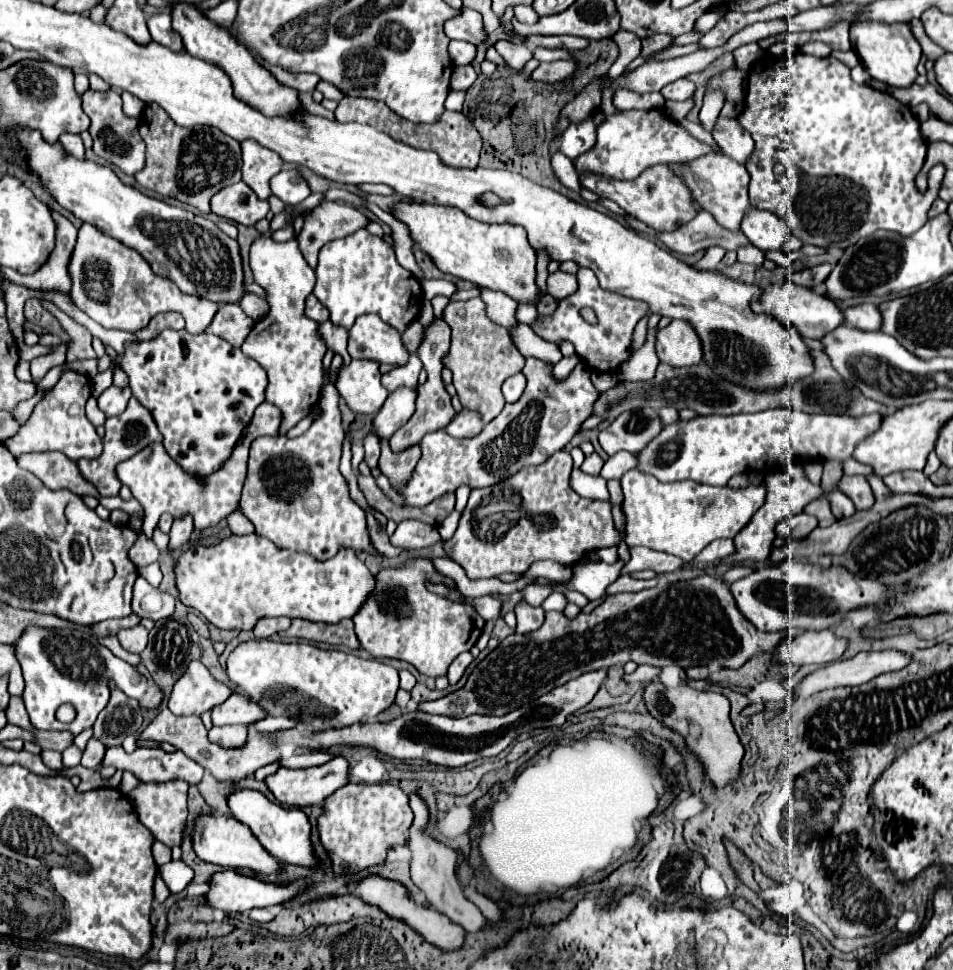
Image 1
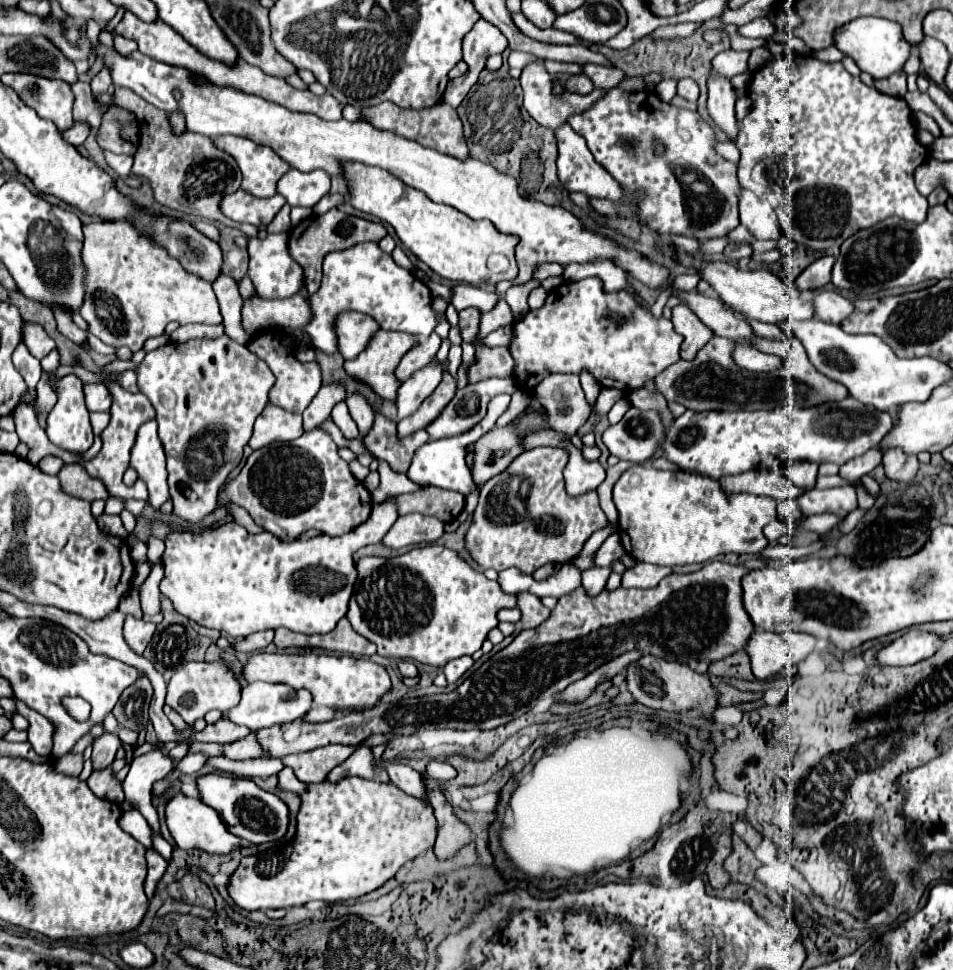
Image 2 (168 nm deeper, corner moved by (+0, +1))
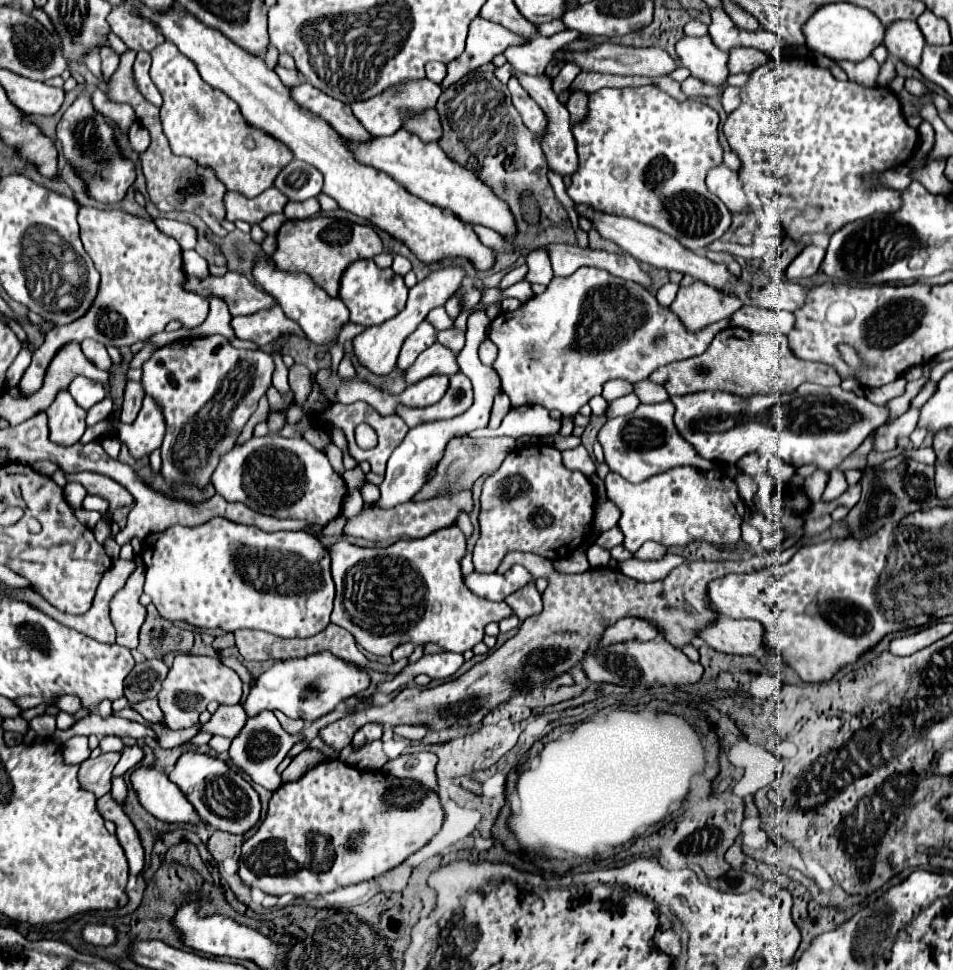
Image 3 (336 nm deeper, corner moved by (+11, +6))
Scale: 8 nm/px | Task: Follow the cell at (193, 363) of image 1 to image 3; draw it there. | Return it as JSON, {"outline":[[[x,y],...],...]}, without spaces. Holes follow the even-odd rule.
{"outline":[[[209,335],[209,337],[187,337],[179,339],[171,345],[161,347],[153,353],[153,357],[143,365],[143,389],[147,395],[155,397],[161,405],[167,421],[167,433],[161,445],[161,473],[167,481],[181,481],[181,483],[195,483],[205,485],[209,483],[221,455],[225,455],[237,443],[237,437],[257,409],[259,399],[271,387],[271,377],[275,371],[275,361],[265,351],[245,351],[235,349],[223,335]]]}

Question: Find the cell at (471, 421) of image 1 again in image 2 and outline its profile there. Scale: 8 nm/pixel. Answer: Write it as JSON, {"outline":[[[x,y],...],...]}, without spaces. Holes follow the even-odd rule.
{"outline":[[[488,378],[478,384],[468,384],[456,392],[452,402],[442,410],[440,418],[426,428],[426,432],[434,440],[464,434],[484,418],[488,398],[494,398],[500,392],[512,394],[516,388],[514,378]]]}

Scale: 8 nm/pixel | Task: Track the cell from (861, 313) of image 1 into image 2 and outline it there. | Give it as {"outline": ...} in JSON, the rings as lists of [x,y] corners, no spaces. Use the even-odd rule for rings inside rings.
{"outline":[[[834,290],[816,292],[812,296],[812,302],[814,302],[816,316],[820,316],[822,320],[832,322],[832,324],[842,324],[844,318],[848,318],[854,312],[854,302],[840,296]]]}

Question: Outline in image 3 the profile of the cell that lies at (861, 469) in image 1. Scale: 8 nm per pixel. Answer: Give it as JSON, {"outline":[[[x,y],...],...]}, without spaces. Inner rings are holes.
{"outline":[[[817,469],[811,477],[805,479],[803,489],[805,489],[807,497],[809,497],[813,503],[821,501],[821,495],[823,495],[823,491],[825,491],[827,481],[829,481],[829,473],[827,473],[827,471],[821,471],[821,469]]]}

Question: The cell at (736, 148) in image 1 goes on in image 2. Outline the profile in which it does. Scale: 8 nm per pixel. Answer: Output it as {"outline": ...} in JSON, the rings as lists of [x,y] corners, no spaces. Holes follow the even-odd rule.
{"outline":[[[708,76],[708,112],[714,124],[728,136],[728,140],[736,140],[736,134],[740,130],[738,118],[734,112],[734,90],[728,78],[720,76]]]}

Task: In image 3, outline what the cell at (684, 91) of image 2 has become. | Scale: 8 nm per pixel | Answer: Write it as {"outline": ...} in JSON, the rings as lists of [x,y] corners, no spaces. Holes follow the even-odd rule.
{"outline":[[[689,77],[687,81],[681,83],[681,89],[687,97],[713,97],[713,95],[721,95],[725,85],[721,87],[715,87],[715,85],[709,85],[701,79],[695,79],[695,77]]]}

